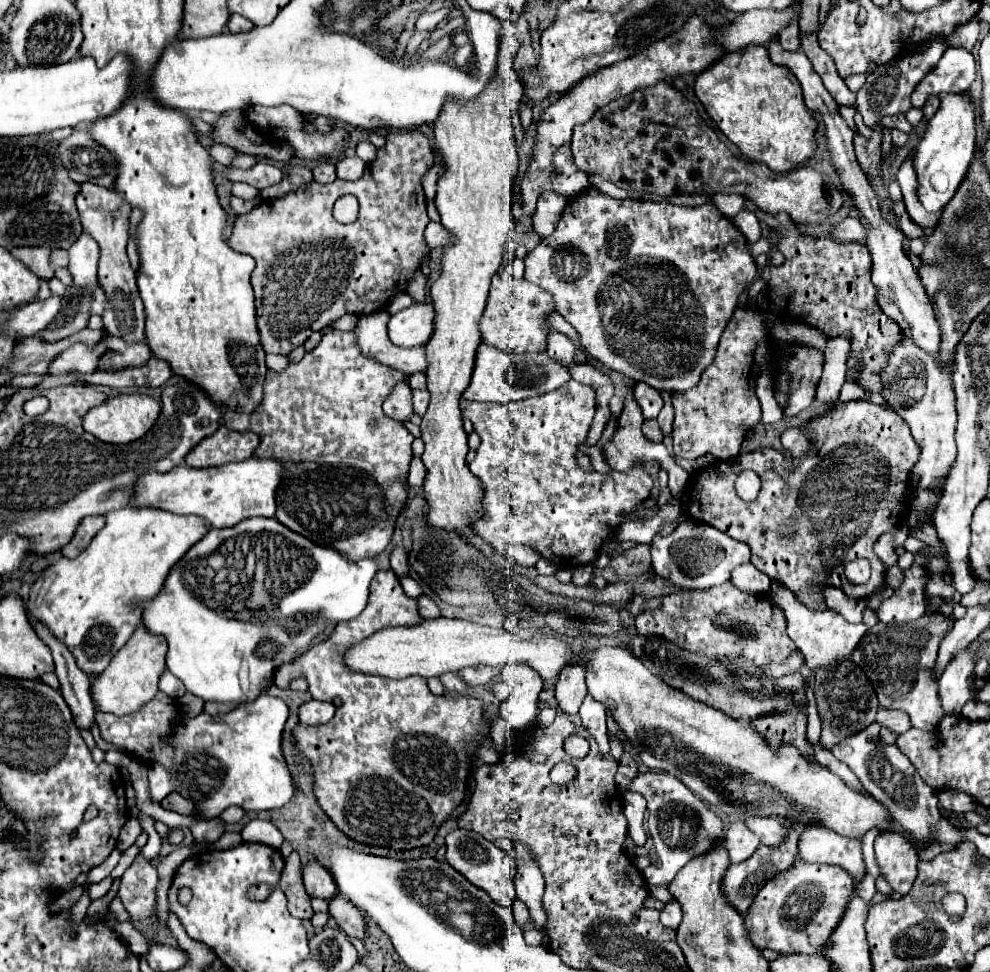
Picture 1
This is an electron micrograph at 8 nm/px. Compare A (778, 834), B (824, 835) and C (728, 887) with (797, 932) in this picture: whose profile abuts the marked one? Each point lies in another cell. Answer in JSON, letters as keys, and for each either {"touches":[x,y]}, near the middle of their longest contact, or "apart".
{"A":"apart","B":{"touches":[829,863]},"C":{"touches":[766,882]}}

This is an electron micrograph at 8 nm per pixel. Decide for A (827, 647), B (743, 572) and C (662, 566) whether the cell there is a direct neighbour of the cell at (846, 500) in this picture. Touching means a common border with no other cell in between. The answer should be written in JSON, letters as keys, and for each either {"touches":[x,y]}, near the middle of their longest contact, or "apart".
{"A":{"touches":[798,598]},"B":{"touches":[763,572]},"C":{"touches":[729,536]}}

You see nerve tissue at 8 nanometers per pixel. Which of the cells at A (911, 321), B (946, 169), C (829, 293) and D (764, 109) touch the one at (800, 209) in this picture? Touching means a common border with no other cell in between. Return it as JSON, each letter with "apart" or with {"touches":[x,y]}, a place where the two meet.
{"A":{"touches":[840,188]},"B":"apart","C":{"touches":[777,213]},"D":{"touches":[771,168]}}

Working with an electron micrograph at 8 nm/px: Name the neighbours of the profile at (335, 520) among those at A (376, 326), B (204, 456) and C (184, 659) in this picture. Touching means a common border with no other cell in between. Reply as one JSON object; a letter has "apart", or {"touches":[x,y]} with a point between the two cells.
{"A":{"touches":[375,359]},"B":{"touches":[246,431]},"C":{"touches":[321,544]}}

